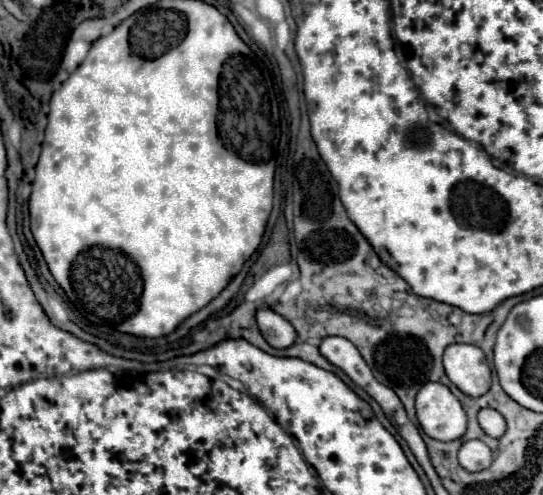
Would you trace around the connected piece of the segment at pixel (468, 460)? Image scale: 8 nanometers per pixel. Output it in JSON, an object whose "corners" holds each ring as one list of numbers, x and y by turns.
{"corners":[[467,440,459,450,459,464,467,472,481,472,493,462,491,448,481,440]]}

